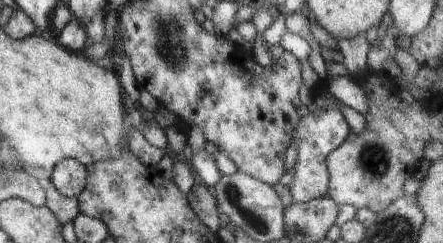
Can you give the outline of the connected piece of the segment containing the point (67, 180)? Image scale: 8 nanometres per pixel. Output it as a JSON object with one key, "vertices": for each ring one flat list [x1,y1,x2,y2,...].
{"vertices":[[65,158,54,167,48,183,53,183,61,195,78,198,85,189,86,179,86,166,76,159]]}

